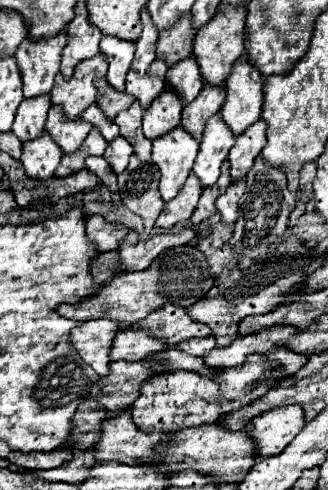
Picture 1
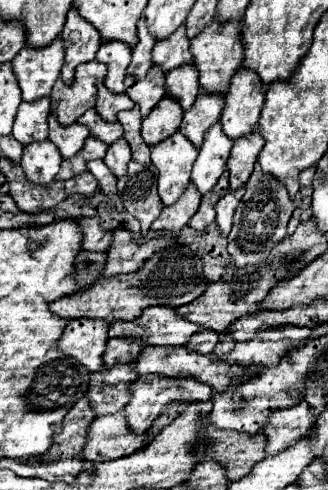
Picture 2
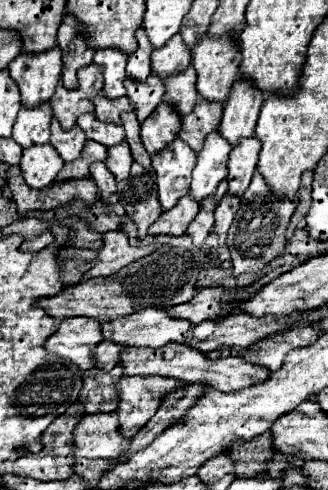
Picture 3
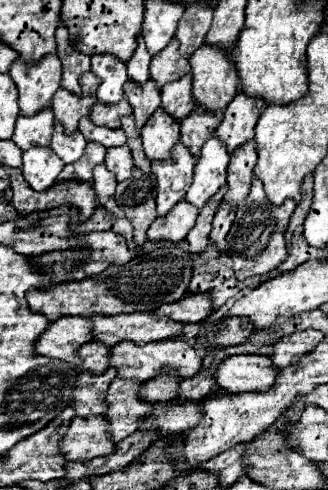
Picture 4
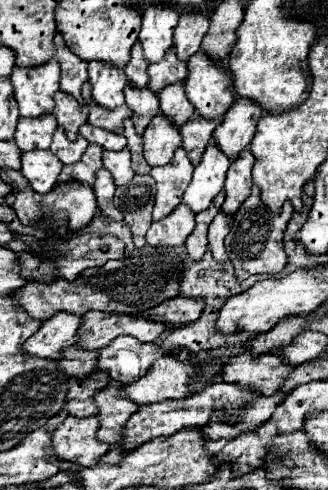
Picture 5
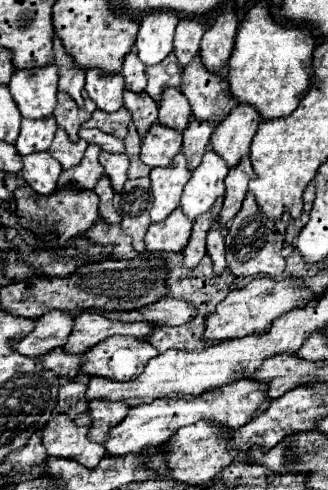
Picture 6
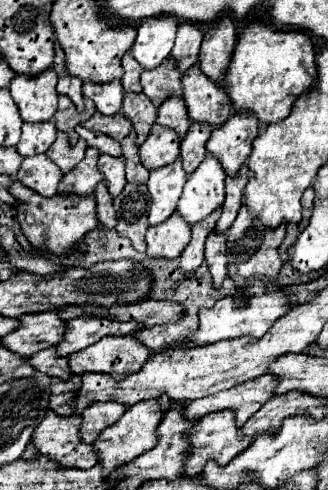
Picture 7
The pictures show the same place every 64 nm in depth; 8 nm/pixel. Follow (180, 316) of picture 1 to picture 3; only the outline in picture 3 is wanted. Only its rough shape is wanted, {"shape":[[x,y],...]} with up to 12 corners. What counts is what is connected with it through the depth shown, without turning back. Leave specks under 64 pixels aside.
{"shape":[[162,308],[102,324],[124,346],[186,342],[192,324]]}

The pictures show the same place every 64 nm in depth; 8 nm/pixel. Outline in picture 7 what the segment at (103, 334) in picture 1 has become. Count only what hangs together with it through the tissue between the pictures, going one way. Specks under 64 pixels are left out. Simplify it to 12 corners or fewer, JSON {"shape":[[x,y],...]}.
{"shape":[[56,310],[22,316],[4,346],[24,358],[64,340]]}

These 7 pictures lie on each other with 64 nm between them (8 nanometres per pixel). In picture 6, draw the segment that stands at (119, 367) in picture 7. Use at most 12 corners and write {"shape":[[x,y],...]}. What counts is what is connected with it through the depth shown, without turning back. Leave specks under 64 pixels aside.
{"shape":[[112,336],[84,354],[82,372],[126,382],[156,348]]}

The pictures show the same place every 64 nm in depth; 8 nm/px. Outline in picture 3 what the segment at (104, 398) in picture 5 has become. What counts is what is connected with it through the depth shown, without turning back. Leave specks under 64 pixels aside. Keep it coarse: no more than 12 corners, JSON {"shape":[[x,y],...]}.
{"shape":[[124,376],[120,432],[126,438],[156,414],[166,394],[186,382]]}

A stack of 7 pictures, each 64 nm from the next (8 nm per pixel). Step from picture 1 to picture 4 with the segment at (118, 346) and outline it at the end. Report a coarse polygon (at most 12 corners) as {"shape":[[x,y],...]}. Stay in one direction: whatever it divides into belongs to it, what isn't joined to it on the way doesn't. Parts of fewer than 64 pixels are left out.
{"shape":[[86,344],[80,368],[102,374],[110,366],[110,346]]}

